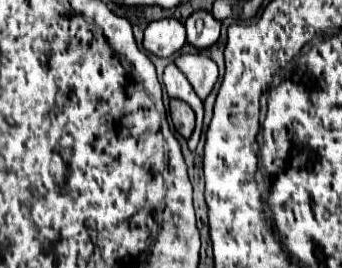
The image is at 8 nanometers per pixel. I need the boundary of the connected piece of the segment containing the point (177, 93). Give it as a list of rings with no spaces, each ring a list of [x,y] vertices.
[[[169,63],[165,67],[163,87],[165,87],[165,91],[167,91],[167,95],[171,99],[181,99],[181,101],[189,103],[191,109],[195,111],[195,115],[197,115],[197,127],[195,127],[195,131],[193,131],[193,135],[189,139],[189,149],[195,151],[195,147],[199,143],[199,135],[201,135],[201,125],[203,125],[203,101],[195,95],[193,87],[187,83],[185,75],[177,69],[175,63]]]

